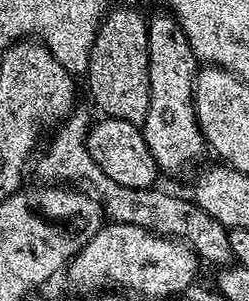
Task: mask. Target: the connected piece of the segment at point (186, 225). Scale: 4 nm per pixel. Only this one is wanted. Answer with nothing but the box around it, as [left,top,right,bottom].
[37,111,232,268]

